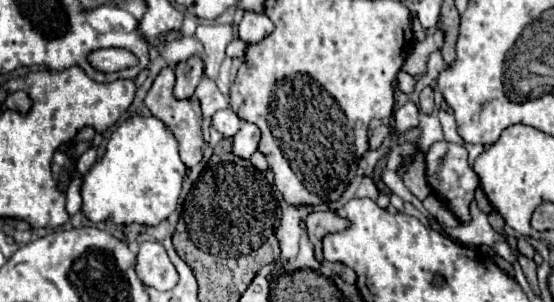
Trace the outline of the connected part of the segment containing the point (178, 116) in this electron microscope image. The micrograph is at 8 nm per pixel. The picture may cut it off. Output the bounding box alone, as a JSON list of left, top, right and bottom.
[144,66,204,168]

